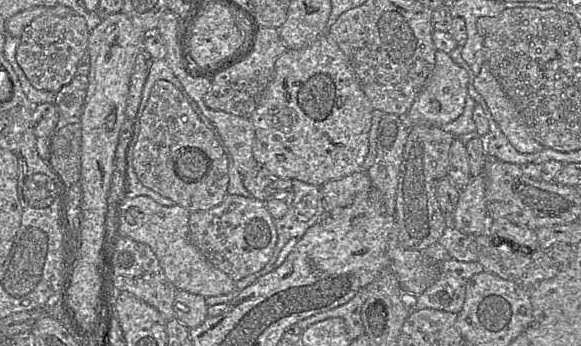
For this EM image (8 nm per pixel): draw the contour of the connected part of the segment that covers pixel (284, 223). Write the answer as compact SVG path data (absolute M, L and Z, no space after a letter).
M292 180L294 199L286 214L275 220L277 242L271 259L260 271L235 282L235 291L241 291L261 276L275 269L274 263L280 251L292 238L300 239L305 232L325 215L325 207L319 187Z

